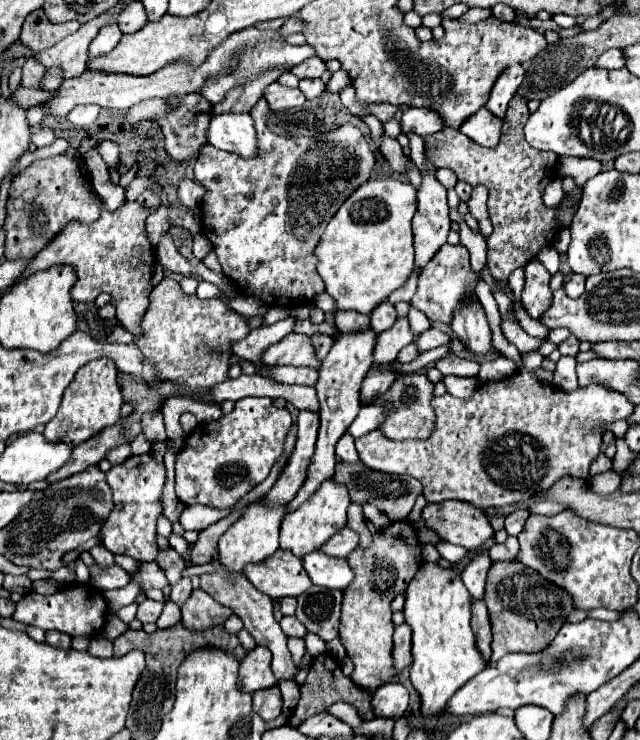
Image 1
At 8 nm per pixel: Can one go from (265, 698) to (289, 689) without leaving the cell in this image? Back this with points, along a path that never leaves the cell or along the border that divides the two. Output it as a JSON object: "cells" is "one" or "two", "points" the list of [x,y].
{"cells":"two","points":[[277,685],[280,688],[283,699],[283,707],[281,714]]}

